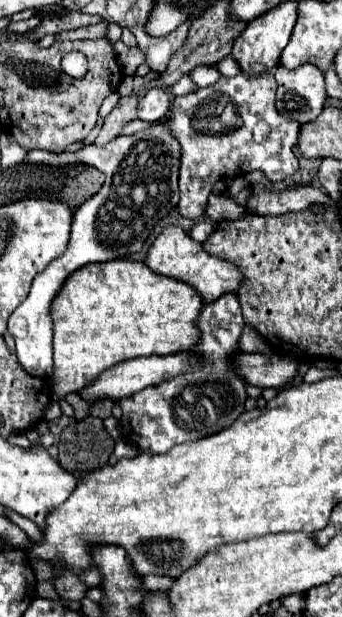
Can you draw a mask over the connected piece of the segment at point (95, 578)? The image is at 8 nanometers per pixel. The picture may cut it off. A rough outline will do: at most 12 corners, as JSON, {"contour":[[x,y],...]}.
{"contour":[[92,568],[79,574],[89,587],[101,586],[101,573]]}

